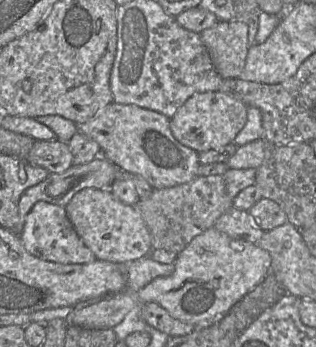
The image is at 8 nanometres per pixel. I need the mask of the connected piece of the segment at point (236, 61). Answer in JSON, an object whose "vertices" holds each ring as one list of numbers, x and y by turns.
{"vertices":[[242,19,217,22,200,33,212,63,223,78,239,78,248,54,248,25]]}

